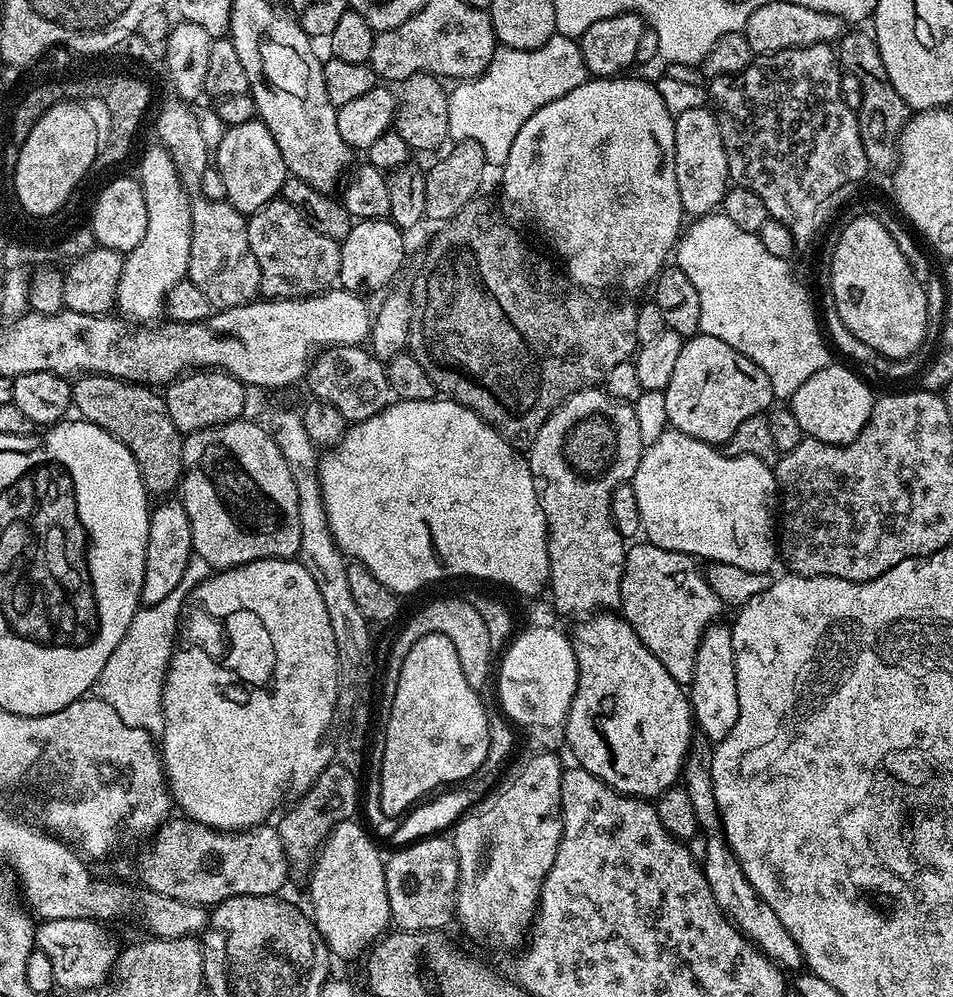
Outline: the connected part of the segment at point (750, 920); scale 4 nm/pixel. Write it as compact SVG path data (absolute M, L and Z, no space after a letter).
M703 743L691 745L688 759L682 769L682 786L690 794L690 803L694 806L694 814L698 818L700 828L708 835L704 844L704 860L702 856L702 871L706 882L712 891L714 902L720 911L734 925L737 932L745 940L751 942L772 963L780 965L781 969L801 967L804 956L798 950L794 938L790 938L790 930L782 926L778 914L770 910L770 906L756 893L754 886L746 878L736 855L730 851L724 841L724 833L720 831L720 816L716 812L714 788L712 786L712 757L709 749Z

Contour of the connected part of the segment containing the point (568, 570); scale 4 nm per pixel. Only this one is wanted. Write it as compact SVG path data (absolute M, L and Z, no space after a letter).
M600 386L581 388L562 401L548 415L542 430L538 430L527 449L528 468L536 480L536 491L540 494L540 505L548 523L550 600L559 615L561 612L564 616L588 618L619 605L626 540L618 534L612 521L610 498L618 485L631 481L641 451L635 407L631 403L616 400Z

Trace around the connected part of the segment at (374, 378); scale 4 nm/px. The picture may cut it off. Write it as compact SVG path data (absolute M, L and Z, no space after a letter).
M341 346L317 355L306 373L306 384L312 387L315 399L330 402L345 422L362 421L390 403L388 369L364 346Z

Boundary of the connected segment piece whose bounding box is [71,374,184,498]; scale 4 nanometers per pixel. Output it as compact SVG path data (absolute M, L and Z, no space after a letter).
M80 374L71 381L72 408L83 419L106 430L134 458L144 483L145 492L156 498L164 498L177 487L184 471L184 441L182 433L174 426L170 410L163 395L155 387L119 380L117 376Z

